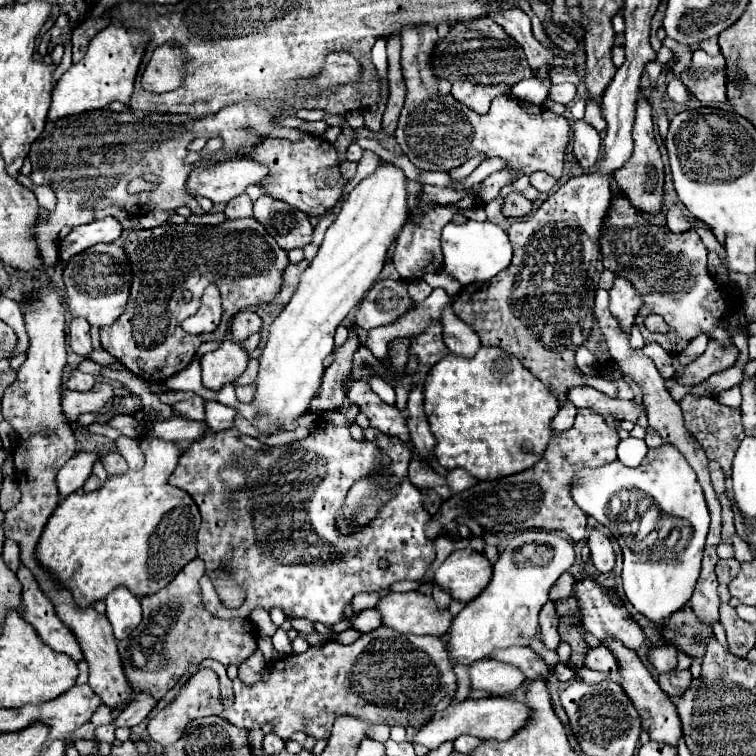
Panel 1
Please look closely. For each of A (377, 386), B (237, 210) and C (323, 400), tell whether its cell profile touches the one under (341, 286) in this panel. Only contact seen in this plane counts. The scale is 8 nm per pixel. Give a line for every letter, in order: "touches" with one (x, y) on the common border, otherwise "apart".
A: apart
B: apart
C: touches (317, 389)

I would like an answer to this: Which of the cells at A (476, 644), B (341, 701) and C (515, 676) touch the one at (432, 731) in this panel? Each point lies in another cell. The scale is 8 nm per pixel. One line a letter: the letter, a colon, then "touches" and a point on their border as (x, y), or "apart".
A: apart
B: touches (433, 716)
C: touches (499, 695)

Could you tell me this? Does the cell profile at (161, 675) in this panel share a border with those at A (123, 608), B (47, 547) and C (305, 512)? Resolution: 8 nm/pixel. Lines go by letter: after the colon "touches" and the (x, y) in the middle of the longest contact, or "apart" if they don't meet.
A: touches (139, 623)
B: touches (168, 582)
C: touches (202, 596)

